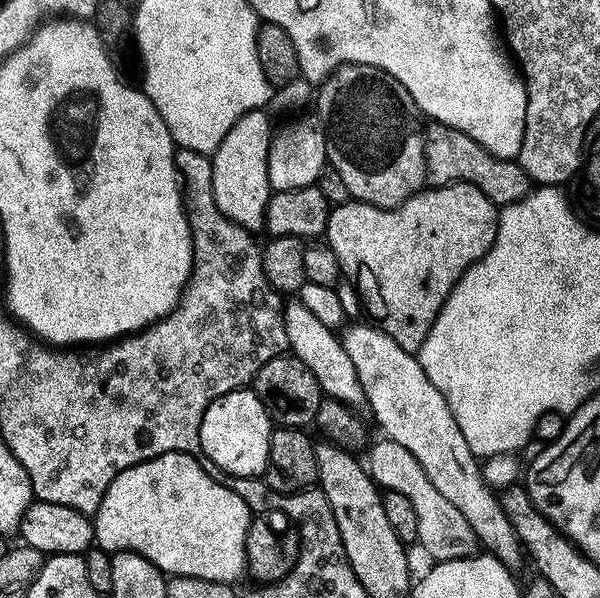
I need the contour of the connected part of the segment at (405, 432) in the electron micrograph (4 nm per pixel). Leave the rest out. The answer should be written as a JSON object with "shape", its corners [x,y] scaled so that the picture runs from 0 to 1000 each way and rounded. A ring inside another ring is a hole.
{"shape":[[[590,543],[580,548],[575,557],[570,557],[568,574],[593,617],[605,651],[608,676],[613,682],[617,681],[625,704],[638,719],[637,724],[657,741],[673,746],[693,764],[695,774],[707,784],[720,811],[727,811],[727,819],[738,831],[747,831],[747,838],[753,838],[753,844],[760,844],[767,858],[773,858],[780,878],[787,878],[792,903],[802,913],[805,908],[810,913],[805,916],[815,926],[823,928],[840,946],[852,952],[862,950],[867,910],[860,891],[840,858],[832,829],[803,803],[797,764],[782,751],[780,737],[775,736],[773,724],[767,722],[767,714],[760,709],[760,701],[753,696],[753,687],[738,659],[713,634],[703,607],[688,589],[668,584],[653,564],[647,564],[628,545],[613,543]]]}

